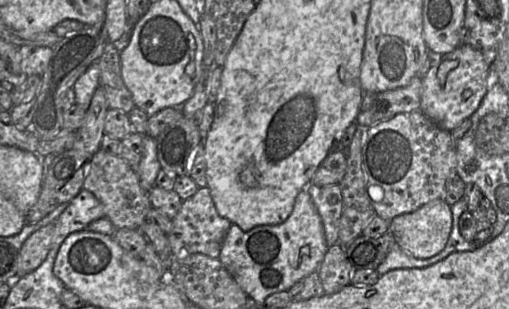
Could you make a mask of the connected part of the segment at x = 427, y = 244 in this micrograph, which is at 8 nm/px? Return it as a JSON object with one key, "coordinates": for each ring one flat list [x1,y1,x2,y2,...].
{"coordinates":[[438,198,413,212,404,213,391,219,388,232,394,236,398,247,408,255,414,258,427,259,437,255,444,249,450,237,452,223,451,206,443,198]]}

